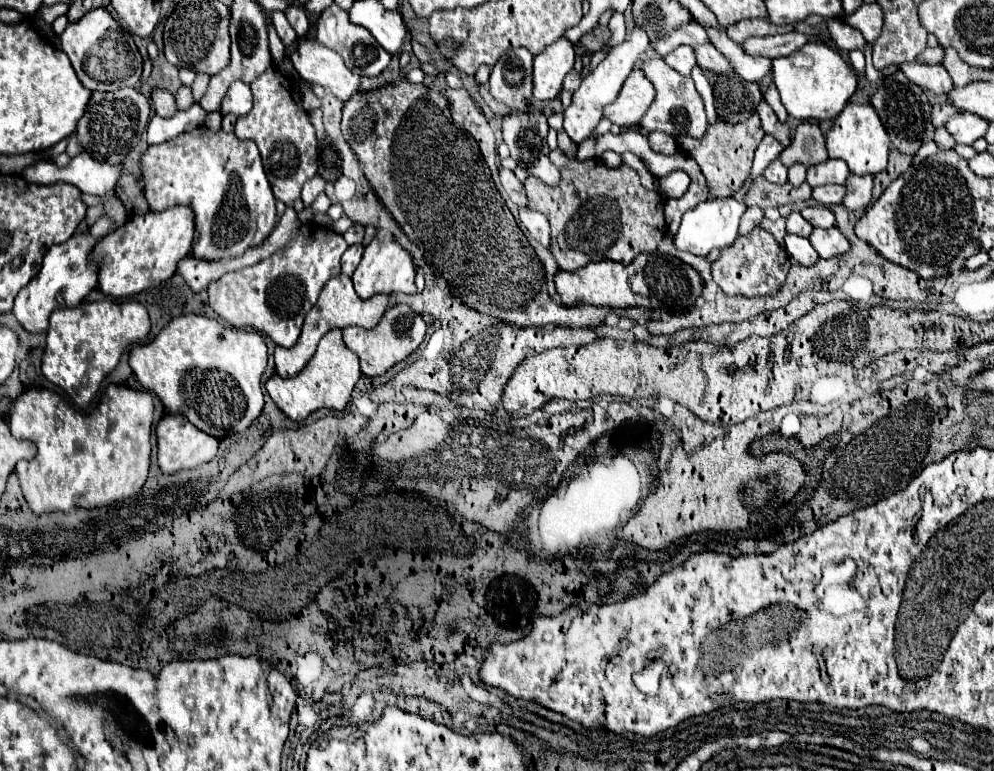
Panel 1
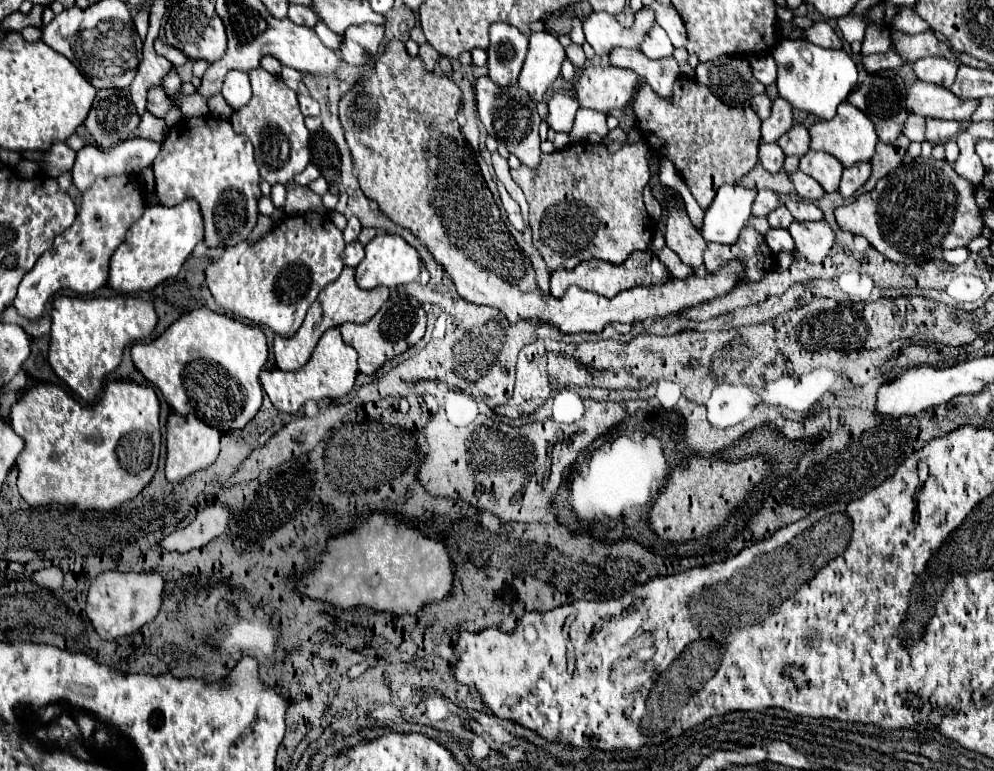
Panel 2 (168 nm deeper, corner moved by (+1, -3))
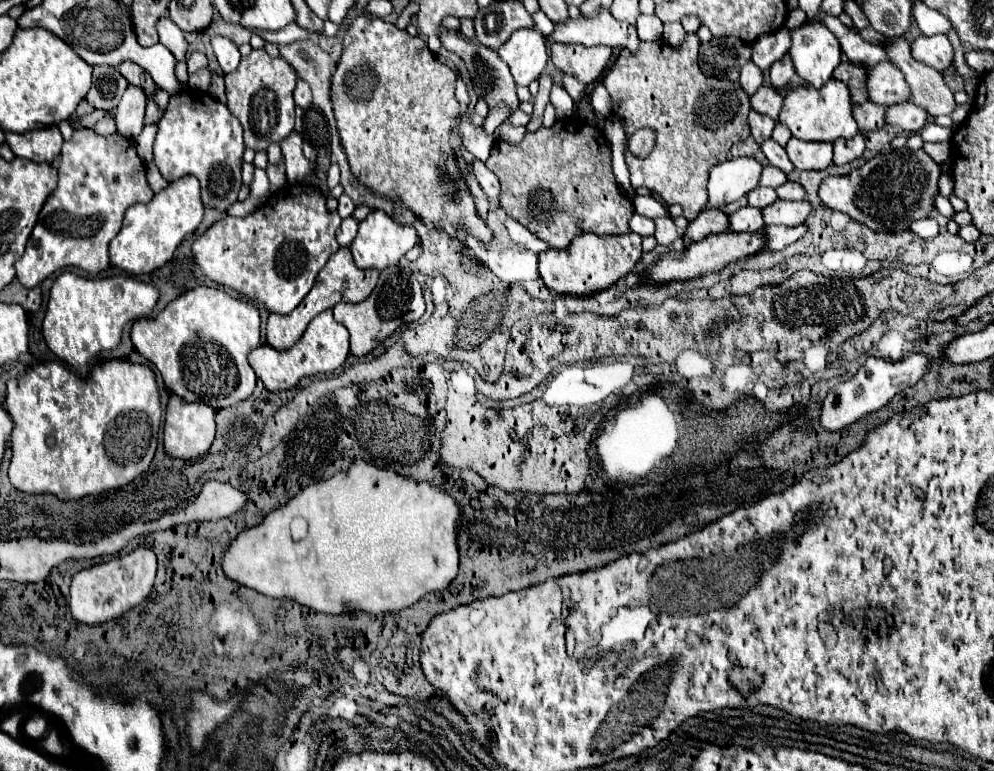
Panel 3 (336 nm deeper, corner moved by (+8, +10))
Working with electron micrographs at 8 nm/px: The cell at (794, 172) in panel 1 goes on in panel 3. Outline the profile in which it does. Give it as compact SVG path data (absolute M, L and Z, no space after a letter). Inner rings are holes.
M777 124L775 126L775 130L773 130L773 136L771 136L777 144L781 144L781 146L787 146L787 142L789 142L789 138L791 138L791 130L785 126L785 124Z

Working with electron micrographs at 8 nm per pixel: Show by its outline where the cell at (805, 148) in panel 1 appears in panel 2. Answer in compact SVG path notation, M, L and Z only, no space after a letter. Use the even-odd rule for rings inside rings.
M792 125L792 129L788 129L778 139L778 145L782 147L784 153L802 157L810 149L810 135L806 133L806 127L804 125Z

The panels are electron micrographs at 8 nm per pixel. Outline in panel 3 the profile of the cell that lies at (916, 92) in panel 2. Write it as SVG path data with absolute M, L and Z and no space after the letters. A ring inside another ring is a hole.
M881 62L873 68L867 68L869 80L869 100L875 104L891 106L911 100L911 88L907 88L907 80L903 80L903 72L891 62Z

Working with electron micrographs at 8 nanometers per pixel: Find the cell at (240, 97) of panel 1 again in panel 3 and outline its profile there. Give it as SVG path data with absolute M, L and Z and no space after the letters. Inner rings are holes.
M213 36L211 44L213 44L213 50L217 54L217 60L219 60L219 66L221 66L223 74L235 72L235 68L239 66L239 60L241 60L239 48L225 36Z

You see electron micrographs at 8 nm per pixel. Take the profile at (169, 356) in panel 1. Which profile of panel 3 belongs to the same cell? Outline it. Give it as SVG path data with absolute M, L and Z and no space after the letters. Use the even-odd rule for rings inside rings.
M199 286L175 298L157 318L137 320L131 340L137 352L155 364L173 394L221 410L247 400L255 388L257 378L247 356L261 344L259 324L259 310L251 302L233 298L219 288Z

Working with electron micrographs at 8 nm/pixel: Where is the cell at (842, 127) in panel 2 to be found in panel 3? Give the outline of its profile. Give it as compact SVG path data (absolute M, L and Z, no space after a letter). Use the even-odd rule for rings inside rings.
M831 78L821 90L811 86L801 86L789 90L783 100L783 112L779 122L785 124L795 138L805 142L835 142L839 138L851 140L859 134L859 126L853 118L853 100L847 84Z

